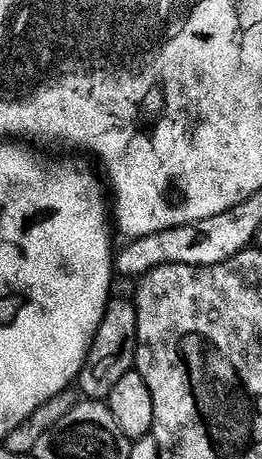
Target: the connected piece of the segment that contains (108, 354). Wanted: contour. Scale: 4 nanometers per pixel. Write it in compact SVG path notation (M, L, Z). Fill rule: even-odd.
M109 299L102 314L102 322L98 322L98 330L94 330L94 338L86 350L80 372L74 381L79 395L90 400L107 401L110 390L114 390L122 374L133 371L137 355L135 303L131 299Z

